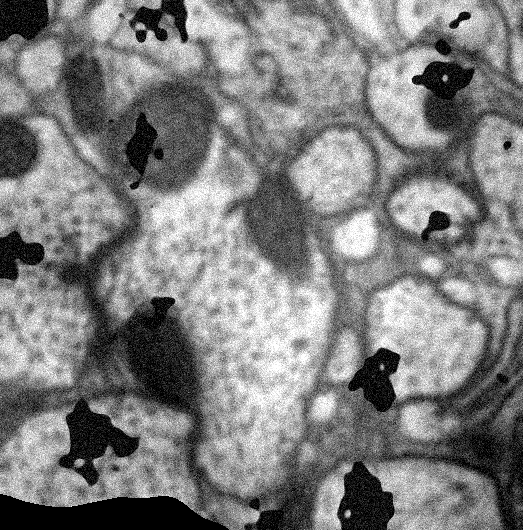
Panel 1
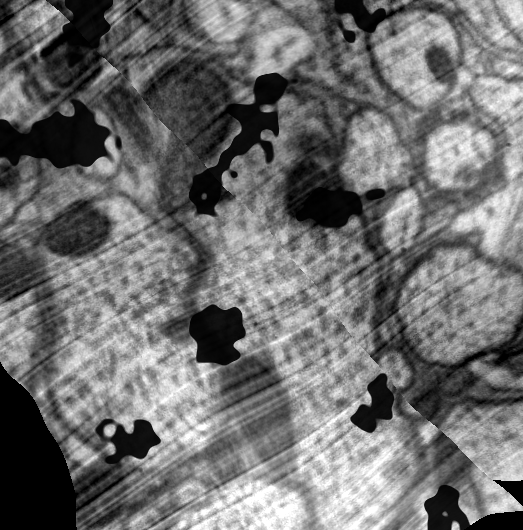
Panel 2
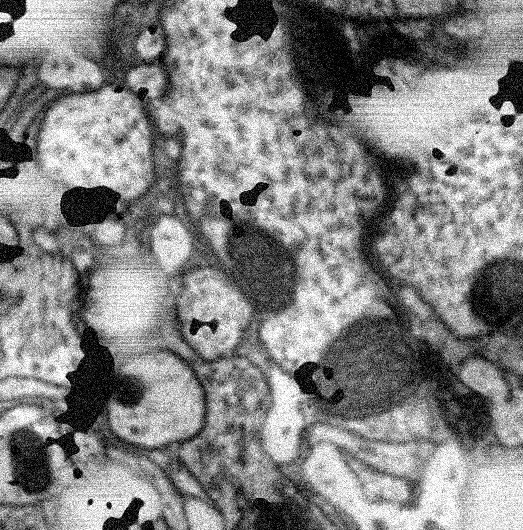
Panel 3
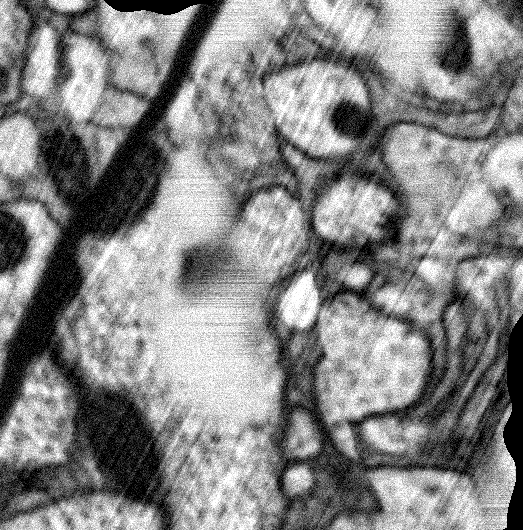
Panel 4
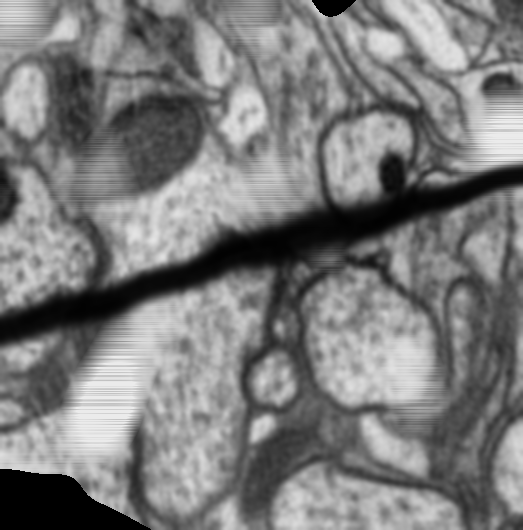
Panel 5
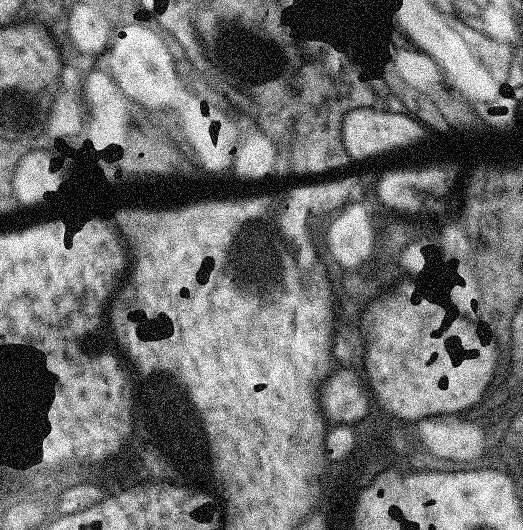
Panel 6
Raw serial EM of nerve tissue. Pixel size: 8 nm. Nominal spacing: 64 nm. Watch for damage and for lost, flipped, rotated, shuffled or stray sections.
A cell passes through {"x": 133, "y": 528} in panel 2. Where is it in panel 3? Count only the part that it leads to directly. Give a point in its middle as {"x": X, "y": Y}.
{"x": 463, "y": 27}

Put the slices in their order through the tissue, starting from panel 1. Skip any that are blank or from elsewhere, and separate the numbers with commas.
1, 4, 3, 6, 5, 2

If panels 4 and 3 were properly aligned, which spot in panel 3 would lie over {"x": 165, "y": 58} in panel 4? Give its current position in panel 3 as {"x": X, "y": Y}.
{"x": 355, "y": 508}

